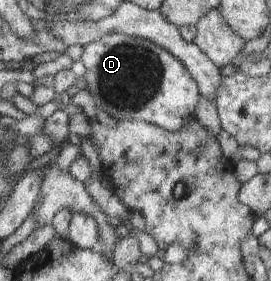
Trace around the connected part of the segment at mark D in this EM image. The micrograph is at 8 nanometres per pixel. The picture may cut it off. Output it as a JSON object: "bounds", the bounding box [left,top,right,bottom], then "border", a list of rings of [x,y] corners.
{"bounds":[80,33,201,132],"border":[[[115,33],[101,36],[94,42],[84,44],[83,48],[84,52],[80,60],[85,66],[86,88],[93,96],[96,107],[111,114],[117,122],[144,121],[174,132],[191,118],[197,120],[194,113],[201,96],[197,82],[183,62],[171,55],[171,52],[164,47],[148,39]]]}

